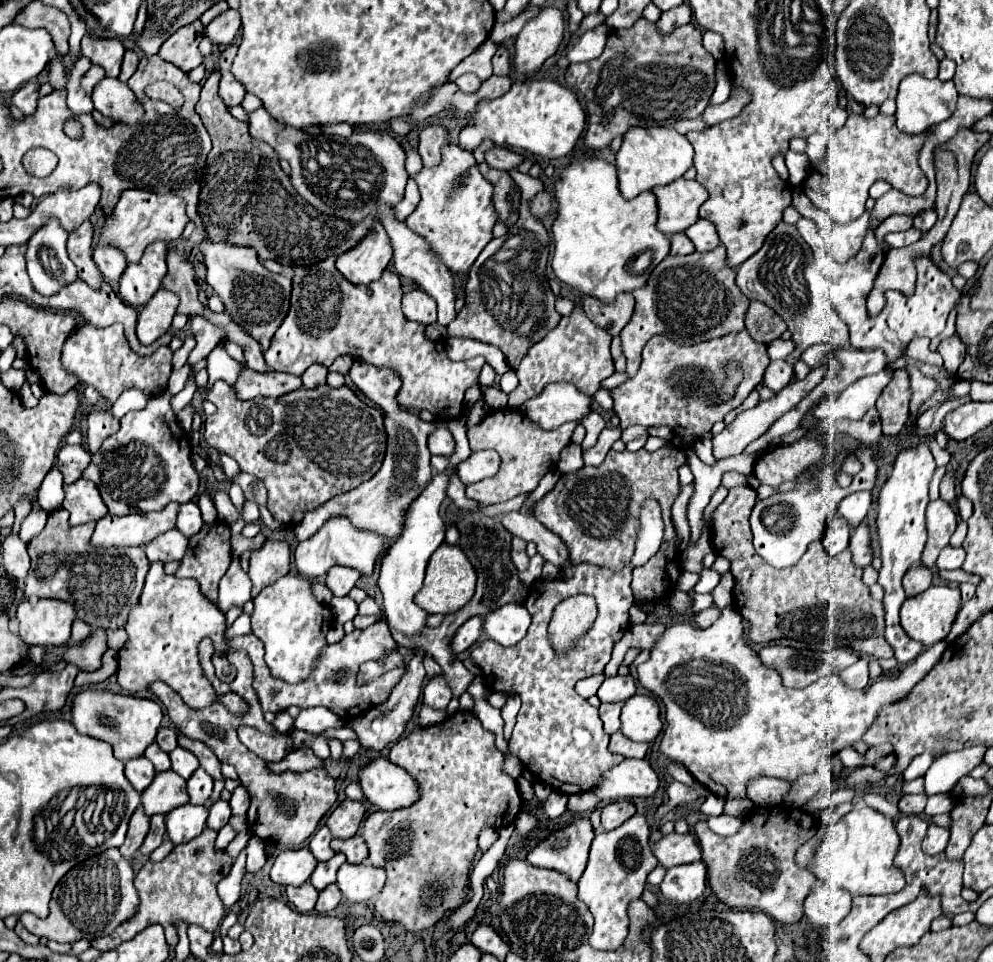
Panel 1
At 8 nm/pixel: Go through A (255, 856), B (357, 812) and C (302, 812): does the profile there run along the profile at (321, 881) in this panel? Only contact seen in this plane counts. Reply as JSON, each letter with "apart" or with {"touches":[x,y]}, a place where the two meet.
{"A":"apart","B":"apart","C":"apart"}

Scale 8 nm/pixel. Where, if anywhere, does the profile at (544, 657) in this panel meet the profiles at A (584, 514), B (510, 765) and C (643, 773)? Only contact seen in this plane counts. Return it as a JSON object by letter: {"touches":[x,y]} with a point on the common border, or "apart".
{"A":{"touches":[601,565]},"B":{"touches":[517,756]},"C":{"touches":[603,773]}}

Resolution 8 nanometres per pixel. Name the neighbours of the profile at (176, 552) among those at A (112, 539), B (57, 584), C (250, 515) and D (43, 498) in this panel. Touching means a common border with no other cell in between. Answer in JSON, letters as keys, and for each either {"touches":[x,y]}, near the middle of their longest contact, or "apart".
{"A":{"touches":[158,535]},"B":{"touches":[146,555]},"C":"apart","D":"apart"}

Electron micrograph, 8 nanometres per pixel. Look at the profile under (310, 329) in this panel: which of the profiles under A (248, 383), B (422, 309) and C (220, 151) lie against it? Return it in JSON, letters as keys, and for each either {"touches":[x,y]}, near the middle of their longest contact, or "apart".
{"A":{"touches":[285,372]},"B":{"touches":[406,316]},"C":{"touches":[316,262]}}

